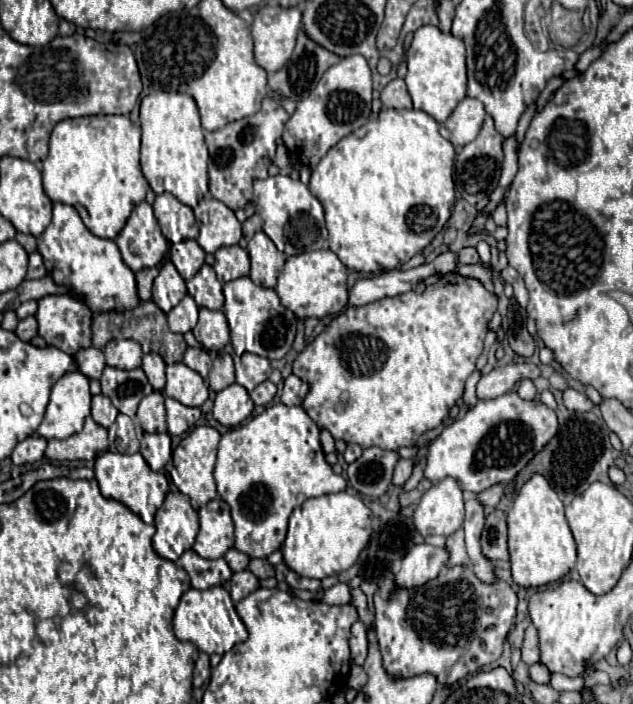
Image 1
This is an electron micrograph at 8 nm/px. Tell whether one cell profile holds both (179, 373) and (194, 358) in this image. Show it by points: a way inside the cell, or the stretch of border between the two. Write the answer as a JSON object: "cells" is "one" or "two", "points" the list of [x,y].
{"cells":"two","points":[[183,361],[187,366],[189,366],[189,368],[192,368],[193,370],[195,370],[195,372],[198,372],[205,380],[207,380]]}

